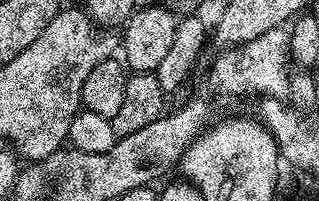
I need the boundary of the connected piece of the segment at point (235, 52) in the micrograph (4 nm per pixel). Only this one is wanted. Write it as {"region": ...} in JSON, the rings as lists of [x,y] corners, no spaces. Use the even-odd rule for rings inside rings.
{"region":[[[284,27],[272,28],[249,43],[238,44],[236,48],[224,49],[207,74],[211,91],[221,96],[237,96],[247,92],[261,92],[264,97],[276,100],[288,99],[289,90],[289,34]]]}

